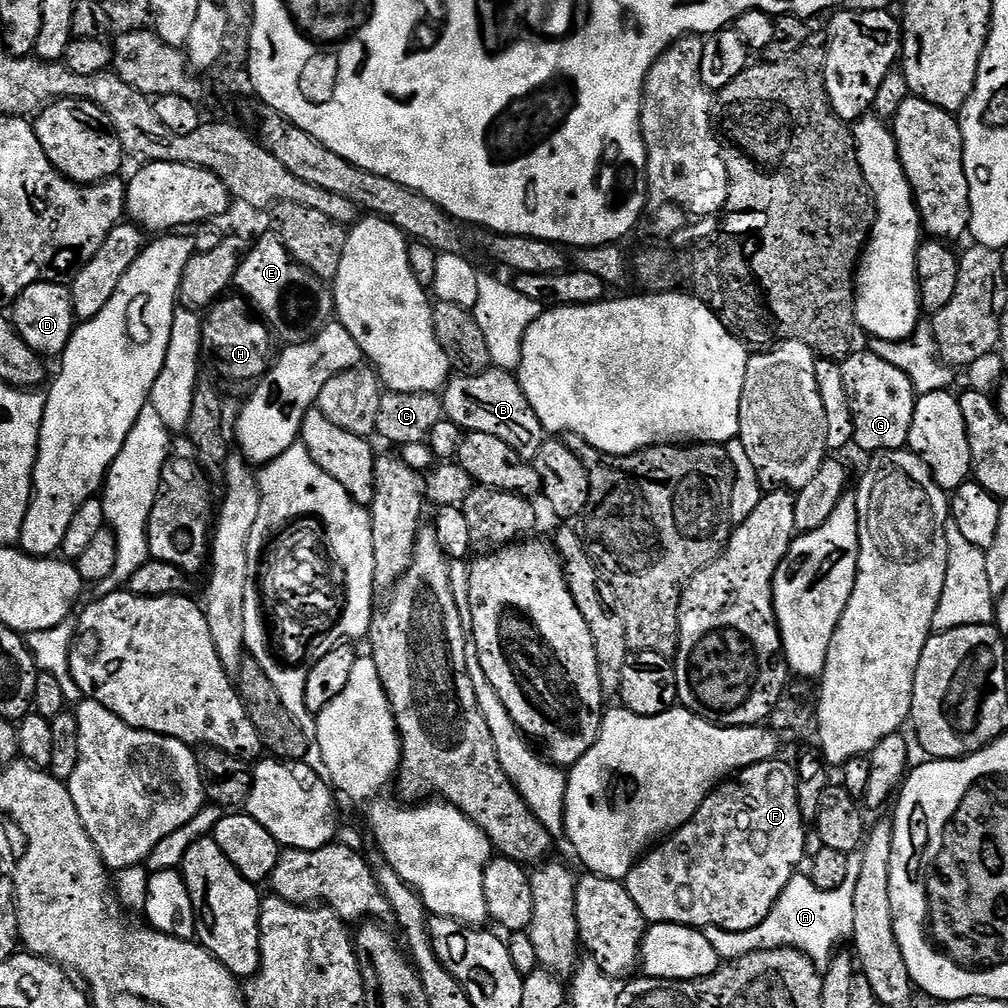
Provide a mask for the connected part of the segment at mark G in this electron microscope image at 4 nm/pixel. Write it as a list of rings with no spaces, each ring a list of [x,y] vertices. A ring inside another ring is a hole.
[[[854,350],[839,361],[839,365],[854,418],[855,447],[860,447],[867,454],[901,451],[910,438],[918,399],[912,379],[902,374],[898,366],[890,366],[886,358],[878,358],[878,354],[870,350]]]

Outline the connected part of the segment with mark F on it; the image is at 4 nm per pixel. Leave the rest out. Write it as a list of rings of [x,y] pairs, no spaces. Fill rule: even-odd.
[[[783,759],[767,760],[761,764],[752,764],[745,768],[735,778],[721,783],[709,794],[706,802],[698,806],[694,818],[686,822],[677,832],[671,833],[670,838],[665,839],[659,846],[653,847],[631,870],[626,878],[626,887],[630,898],[634,898],[634,906],[652,924],[685,924],[688,928],[725,928],[731,932],[745,932],[751,928],[759,928],[764,919],[772,913],[772,907],[778,902],[782,890],[790,882],[790,878],[797,875],[800,863],[806,860],[804,854],[804,833],[806,822],[800,817],[800,803],[798,802],[798,790],[796,789],[796,770],[790,763],[783,764]]]

